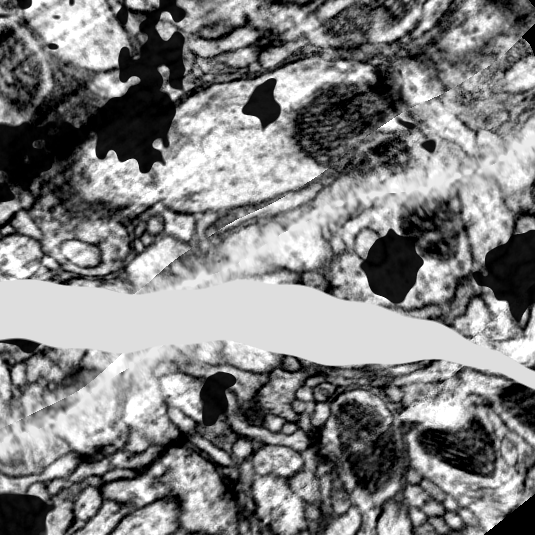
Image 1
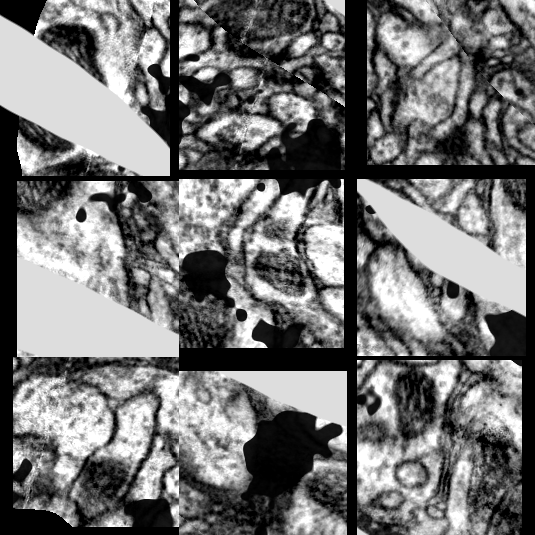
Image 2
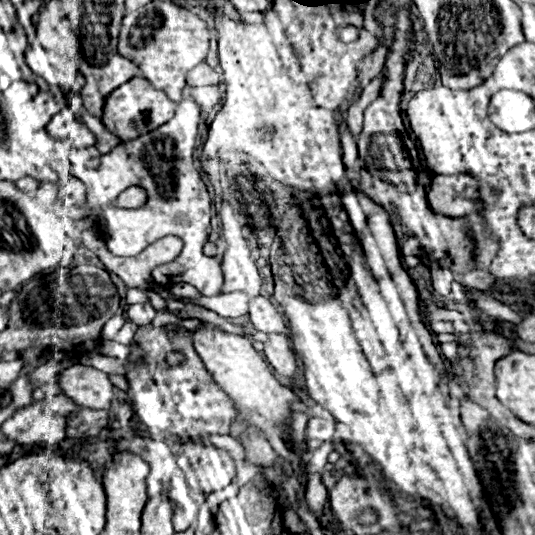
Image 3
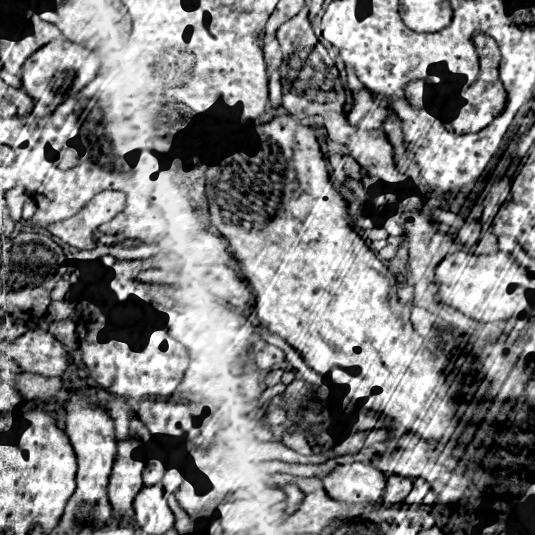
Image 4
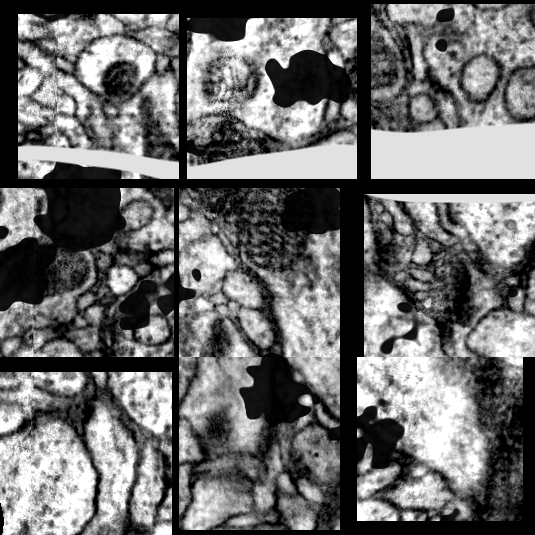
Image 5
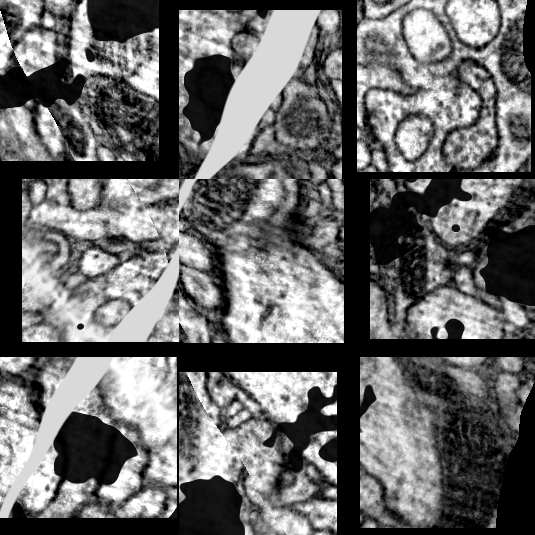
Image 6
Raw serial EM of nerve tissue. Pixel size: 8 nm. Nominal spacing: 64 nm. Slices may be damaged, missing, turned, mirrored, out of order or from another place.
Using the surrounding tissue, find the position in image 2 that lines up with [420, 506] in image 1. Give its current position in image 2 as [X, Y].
[189, 13]

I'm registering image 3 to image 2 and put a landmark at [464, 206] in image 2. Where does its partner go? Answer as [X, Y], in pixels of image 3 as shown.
[249, 305]

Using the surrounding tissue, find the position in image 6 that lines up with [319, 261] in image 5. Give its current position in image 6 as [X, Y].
[266, 229]

